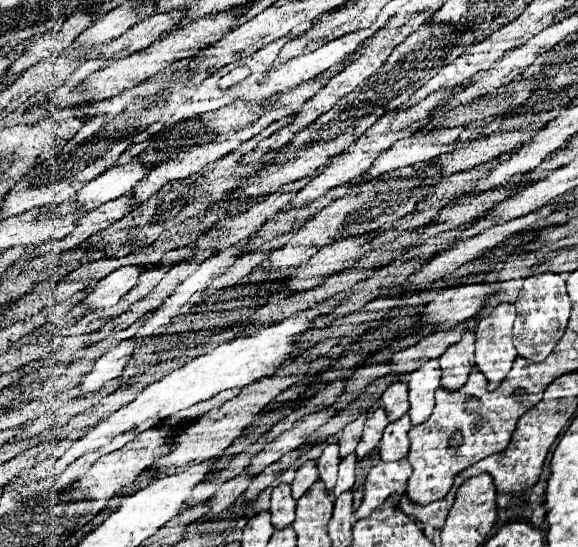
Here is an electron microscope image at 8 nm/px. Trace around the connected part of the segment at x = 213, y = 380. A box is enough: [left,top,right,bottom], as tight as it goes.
[18,294,346,498]

